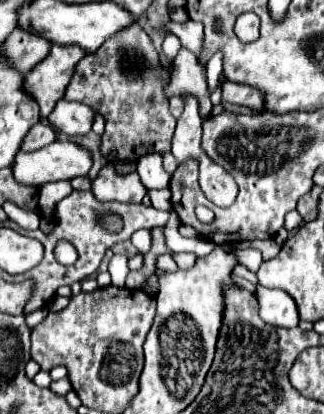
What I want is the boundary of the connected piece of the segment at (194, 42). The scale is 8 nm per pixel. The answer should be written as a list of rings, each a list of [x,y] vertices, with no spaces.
[[[169,21],[165,25],[163,33],[175,33],[181,39],[181,45],[185,49],[189,49],[191,53],[195,53],[197,59],[201,59],[201,51],[203,51],[203,23],[199,21],[185,21],[185,23],[173,23]]]

